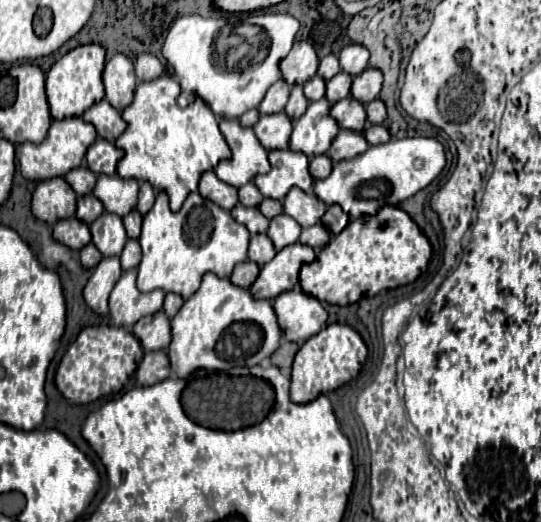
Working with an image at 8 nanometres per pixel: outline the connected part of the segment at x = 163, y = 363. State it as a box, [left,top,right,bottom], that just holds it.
[136,350,170,386]

